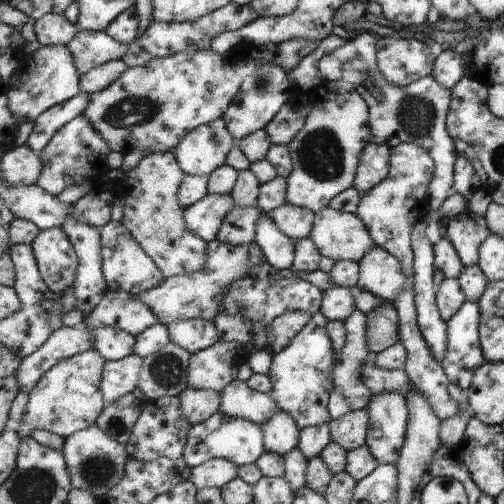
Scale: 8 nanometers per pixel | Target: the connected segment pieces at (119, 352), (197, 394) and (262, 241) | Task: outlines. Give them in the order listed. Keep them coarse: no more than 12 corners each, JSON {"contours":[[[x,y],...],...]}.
{"contours":[[[118,326],[94,329],[107,361],[136,354],[137,336]],[[192,388],[181,395],[182,412],[192,426],[222,408],[222,393]],[[262,213],[255,243],[270,266],[292,268],[294,241]]]}

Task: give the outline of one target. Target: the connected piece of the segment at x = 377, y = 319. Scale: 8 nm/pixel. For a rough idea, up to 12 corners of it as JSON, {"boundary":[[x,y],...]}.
{"boundary":[[390,301],[366,315],[372,356],[399,340],[398,314]]}

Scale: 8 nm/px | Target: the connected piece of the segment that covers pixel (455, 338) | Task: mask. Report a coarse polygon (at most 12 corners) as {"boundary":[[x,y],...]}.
{"boundary":[[465,300],[446,322],[441,365],[449,382],[472,386],[486,362],[478,302]]}

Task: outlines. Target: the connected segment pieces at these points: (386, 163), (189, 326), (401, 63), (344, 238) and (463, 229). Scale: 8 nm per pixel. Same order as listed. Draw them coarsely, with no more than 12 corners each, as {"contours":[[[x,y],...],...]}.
{"contours":[[[368,143],[353,187],[372,190],[390,172],[392,148]],[[205,318],[168,326],[173,342],[191,353],[218,344],[217,324]],[[377,36],[376,66],[390,86],[434,70],[424,41]],[[328,206],[312,234],[322,257],[359,263],[373,250],[357,214]],[[467,210],[450,220],[446,237],[462,264],[480,262],[488,222]]]}

